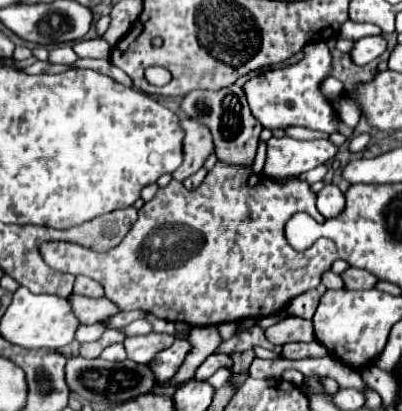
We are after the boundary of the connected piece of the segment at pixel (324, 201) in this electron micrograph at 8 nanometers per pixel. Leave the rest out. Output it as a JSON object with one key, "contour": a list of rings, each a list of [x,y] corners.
{"contour":[[[326,184],[316,194],[316,208],[324,218],[332,218],[340,214],[340,208],[344,208],[344,194],[336,184]]]}

